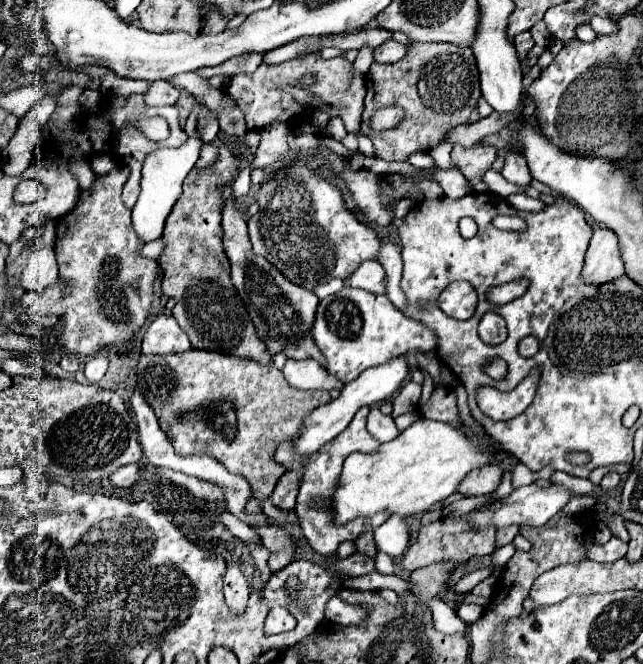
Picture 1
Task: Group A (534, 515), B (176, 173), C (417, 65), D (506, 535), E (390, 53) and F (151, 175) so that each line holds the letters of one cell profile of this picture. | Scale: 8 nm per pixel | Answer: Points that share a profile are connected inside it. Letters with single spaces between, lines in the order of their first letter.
A
B F
C
D
E

